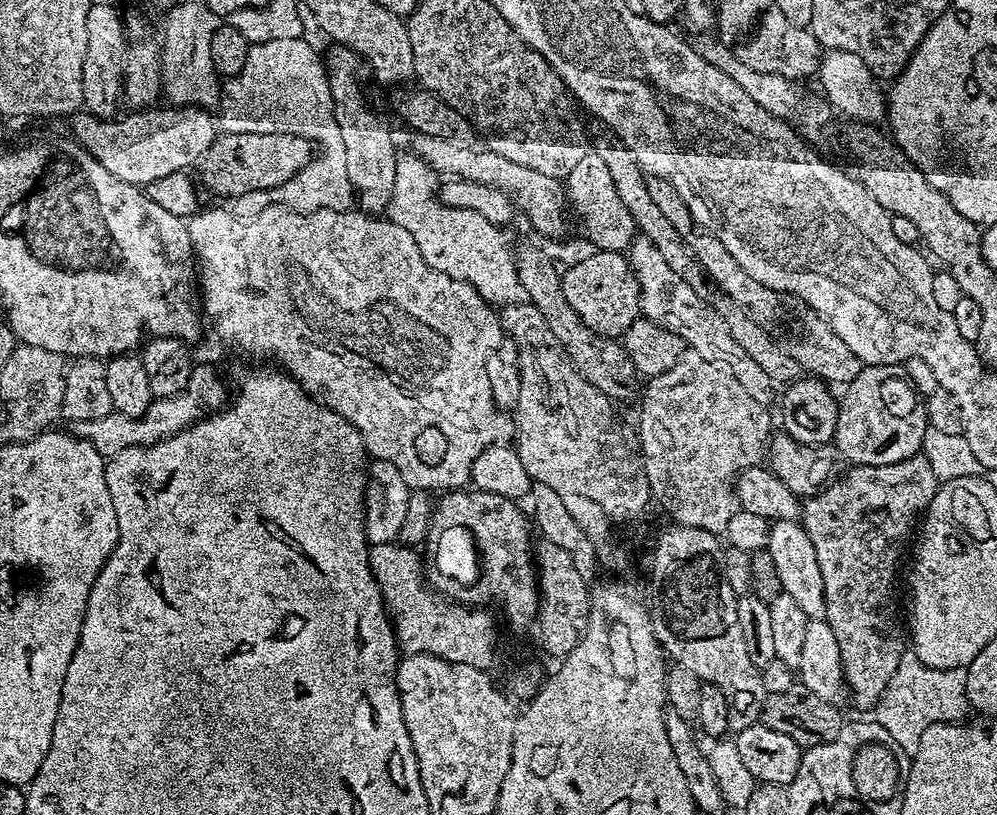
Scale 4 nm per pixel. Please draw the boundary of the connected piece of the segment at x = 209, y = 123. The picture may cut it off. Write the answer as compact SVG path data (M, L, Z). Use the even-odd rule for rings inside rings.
M195 106L160 107L136 110L131 113L133 116L115 122L88 116L72 128L75 143L86 149L99 164L106 166L114 178L137 186L147 186L175 172L191 169L191 164L192 167L199 165L218 135L218 124L213 115Z

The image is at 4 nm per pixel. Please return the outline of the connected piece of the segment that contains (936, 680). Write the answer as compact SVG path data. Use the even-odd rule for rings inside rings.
M905 651L904 657L898 662L898 670L894 678L890 678L890 686L882 694L874 709L876 723L890 734L892 743L901 753L911 754L918 750L918 742L922 742L922 734L930 730L935 724L954 724L965 719L966 701L966 674L963 668L930 668L923 664L918 657L911 652Z

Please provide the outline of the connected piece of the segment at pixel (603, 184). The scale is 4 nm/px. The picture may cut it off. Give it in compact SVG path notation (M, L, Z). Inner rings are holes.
M588 150L585 156L576 156L574 166L566 172L566 195L573 213L580 215L580 224L588 235L591 247L606 252L624 252L628 245L636 239L636 223L626 210L622 198L618 198L618 190L614 190L614 177L610 174L610 166L602 162L595 150Z

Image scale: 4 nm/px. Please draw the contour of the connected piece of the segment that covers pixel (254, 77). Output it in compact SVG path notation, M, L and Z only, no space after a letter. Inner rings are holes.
M277 38L275 42L254 44L249 47L246 66L237 76L229 76L223 81L218 105L218 124L224 132L230 134L266 134L270 132L284 133L285 135L301 136L312 141L318 151L313 155L311 162L302 169L290 182L265 192L251 192L239 196L234 201L235 215L241 218L251 218L262 210L270 207L293 208L295 212L317 212L318 210L338 210L347 212L354 204L354 189L344 155L346 146L342 142L340 127L336 121L336 113L332 107L332 95L326 75L326 64L320 56L307 44L304 38Z

